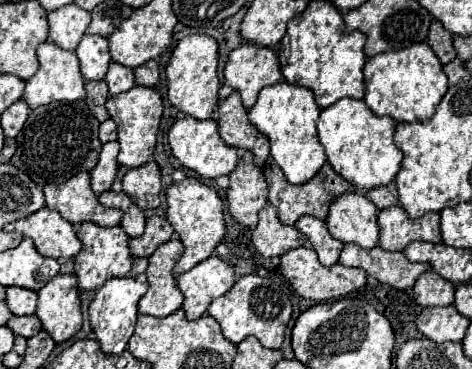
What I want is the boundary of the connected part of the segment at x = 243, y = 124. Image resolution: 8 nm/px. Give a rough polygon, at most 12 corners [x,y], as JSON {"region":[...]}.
{"region":[[240,96],[218,106],[220,138],[264,166],[268,140],[248,122]]}

